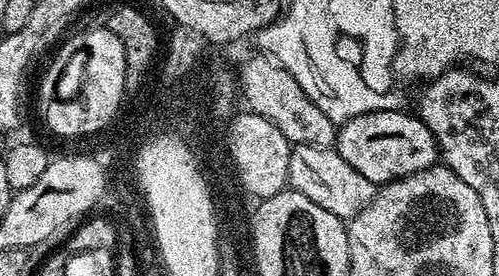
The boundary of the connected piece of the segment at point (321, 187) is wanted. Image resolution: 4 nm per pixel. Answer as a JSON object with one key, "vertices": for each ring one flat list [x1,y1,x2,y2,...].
{"vertices":[[306,144,296,145,290,151,288,187,311,198,315,206,323,206,323,210,346,222,352,220,373,201,375,191,375,185,363,178,363,174,359,174,359,170,351,167,333,148,316,148]]}

